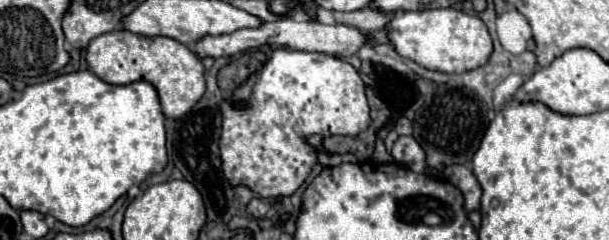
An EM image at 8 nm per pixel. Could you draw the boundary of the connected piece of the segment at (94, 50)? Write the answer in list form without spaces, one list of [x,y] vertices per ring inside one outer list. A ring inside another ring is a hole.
[[[124,29],[110,31],[90,41],[86,63],[96,77],[110,85],[130,85],[134,81],[152,83],[166,119],[180,119],[186,115],[206,91],[202,61],[194,51],[170,37],[144,37]]]

